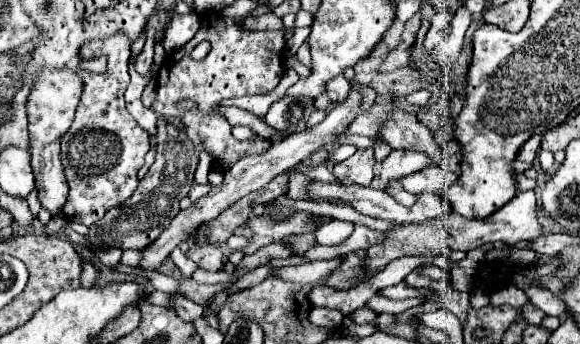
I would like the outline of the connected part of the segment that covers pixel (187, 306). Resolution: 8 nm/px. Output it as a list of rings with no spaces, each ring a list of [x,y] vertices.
[[[175,298],[175,310],[185,322],[195,322],[197,318],[201,318],[201,310],[205,310],[205,308],[187,298]]]

